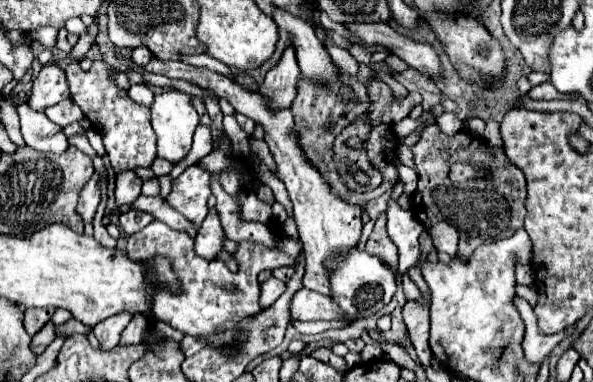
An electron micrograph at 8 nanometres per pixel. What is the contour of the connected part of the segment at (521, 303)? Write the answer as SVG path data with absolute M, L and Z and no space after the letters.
M521 296L513 298L515 308L519 310L521 318L525 324L525 340L523 340L523 352L525 352L525 360L527 362L535 362L535 364L543 364L545 358L549 356L549 352L555 348L555 344L559 344L563 340L565 334L571 332L571 326L565 328L561 334L553 334L553 336L543 336L539 334L536 326L536 316L529 302Z

